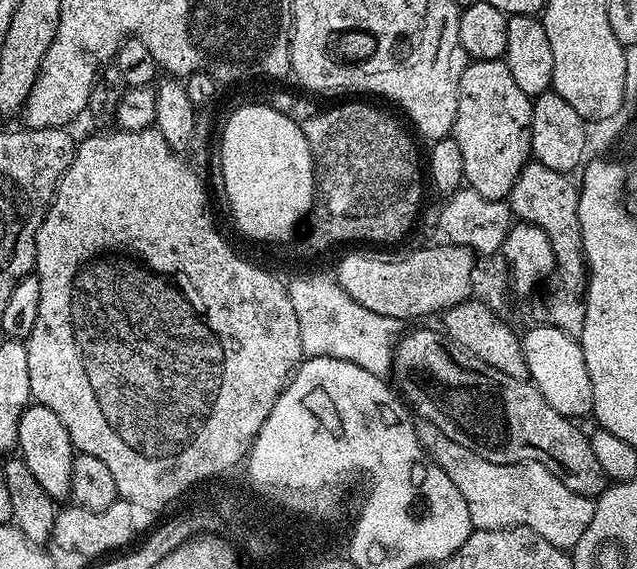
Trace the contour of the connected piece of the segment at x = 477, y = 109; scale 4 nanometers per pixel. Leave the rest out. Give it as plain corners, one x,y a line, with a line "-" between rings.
503,59
472,60
458,82
458,114
451,135
462,150
467,187
482,198
503,201
532,155
532,100
514,82

